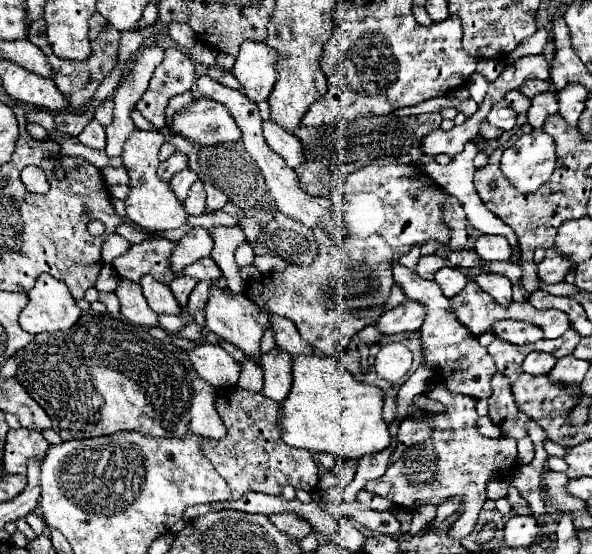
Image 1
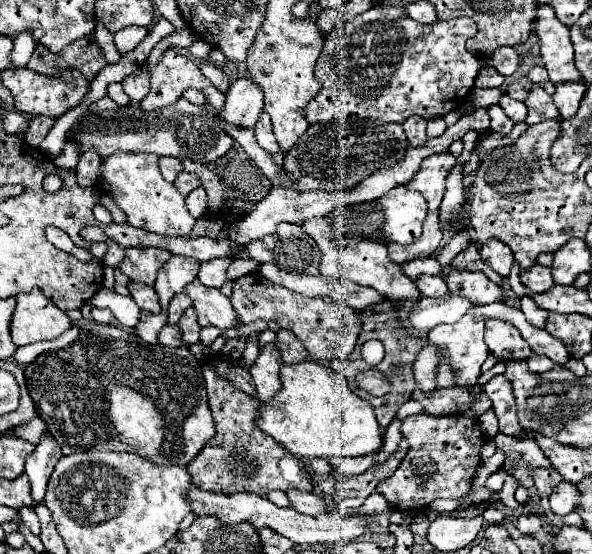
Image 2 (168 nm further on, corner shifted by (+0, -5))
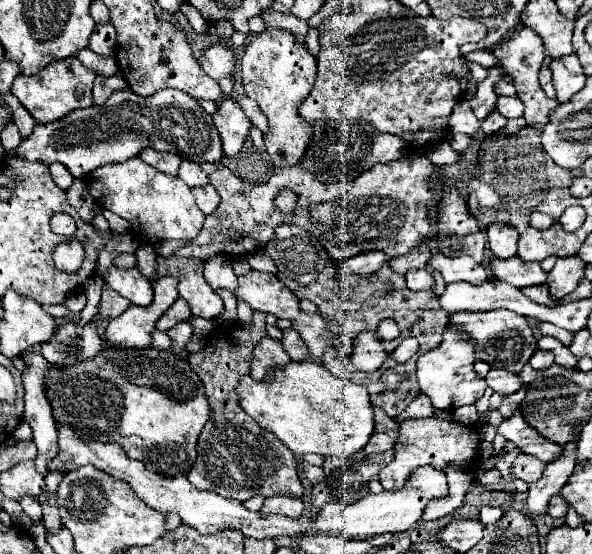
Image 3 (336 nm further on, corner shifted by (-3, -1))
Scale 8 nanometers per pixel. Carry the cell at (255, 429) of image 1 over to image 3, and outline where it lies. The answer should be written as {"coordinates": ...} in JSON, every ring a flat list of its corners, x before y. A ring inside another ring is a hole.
{"coordinates":[[255,311,249,327,241,323,221,323,215,327,205,347,197,353,189,353,189,363,193,371,201,377,205,395,209,399,211,415,199,435,197,461,187,475,187,479,203,491,215,491,225,499,247,501,251,497,301,497,303,485,297,475,295,455,269,431,261,429,239,405,235,387,243,375,249,373,251,357,255,345,265,337,265,313],[249,431,253,435,241,435]]}

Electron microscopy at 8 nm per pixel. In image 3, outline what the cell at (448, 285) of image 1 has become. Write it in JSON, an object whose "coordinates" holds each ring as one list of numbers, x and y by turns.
{"coordinates":[[425,269,407,271,405,273,405,281,407,281,407,287,411,291,431,291,431,285,433,285,433,277]]}

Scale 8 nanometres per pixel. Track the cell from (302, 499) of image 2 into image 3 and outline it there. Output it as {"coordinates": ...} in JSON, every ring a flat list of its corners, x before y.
{"coordinates":[[269,497,265,499,263,507,259,509,259,513,263,517,269,517,269,515,283,515,283,517,289,517,289,519,297,519,305,509,305,503,303,499,291,499,291,497]]}

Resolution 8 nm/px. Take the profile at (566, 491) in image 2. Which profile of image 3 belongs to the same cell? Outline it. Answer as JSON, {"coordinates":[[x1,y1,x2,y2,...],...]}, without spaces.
{"coordinates":[[555,495,555,497,551,497,551,501,549,501,547,513,549,513,553,519,561,519,561,517,565,517,567,509,569,509,569,505,567,505,559,495]]}

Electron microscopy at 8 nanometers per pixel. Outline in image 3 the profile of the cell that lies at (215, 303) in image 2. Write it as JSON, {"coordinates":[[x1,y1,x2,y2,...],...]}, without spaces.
{"coordinates":[[157,257,157,271,155,277,149,281,159,281,161,277,175,277,179,281,177,291,179,297,187,301,193,315,203,319,213,319,221,315,223,301,221,297,205,283,203,277,203,263,195,259,181,259,181,257]]}

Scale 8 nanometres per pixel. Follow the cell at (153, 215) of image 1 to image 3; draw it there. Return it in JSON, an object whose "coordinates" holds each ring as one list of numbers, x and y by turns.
{"coordinates":[[131,157,123,163,103,165,85,177,85,185,91,197,115,215,127,219,131,229,145,243,157,243,163,239,195,239,205,221,203,211,197,209,193,193,179,177,163,175,151,169,139,157]]}

